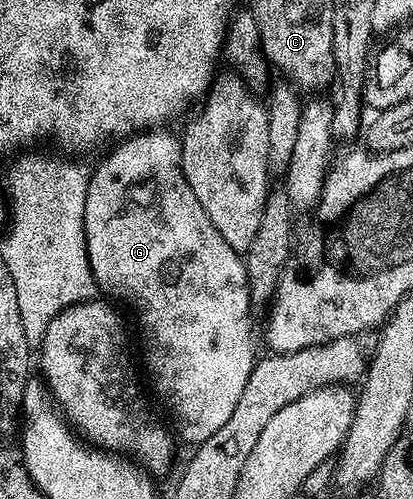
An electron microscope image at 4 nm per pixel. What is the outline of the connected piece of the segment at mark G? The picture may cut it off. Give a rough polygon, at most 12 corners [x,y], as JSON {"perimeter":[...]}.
{"perimeter":[[158,127],[90,172],[94,286],[126,301],[196,447],[255,364],[242,254]]}

